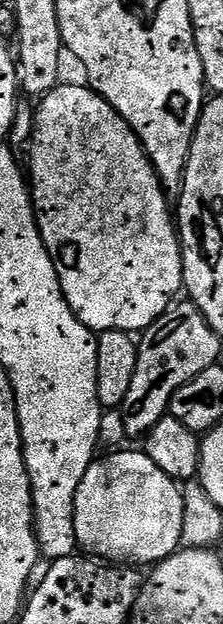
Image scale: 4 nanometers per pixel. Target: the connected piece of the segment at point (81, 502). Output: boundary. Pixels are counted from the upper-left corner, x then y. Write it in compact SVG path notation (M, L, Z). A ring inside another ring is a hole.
M125 449L106 453L109 454L106 458L98 457L87 468L87 476L79 480L73 517L75 536L78 547L86 555L110 564L136 564L141 568L149 568L182 549L184 496L182 487L174 478L167 476L167 472L163 472L155 460L148 458L140 449Z

